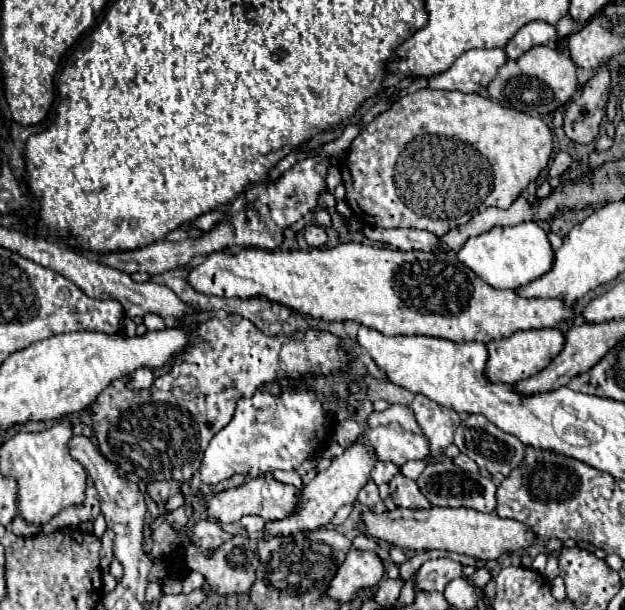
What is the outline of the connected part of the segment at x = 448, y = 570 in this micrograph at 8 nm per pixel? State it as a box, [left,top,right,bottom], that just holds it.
[417,558,463,592]

